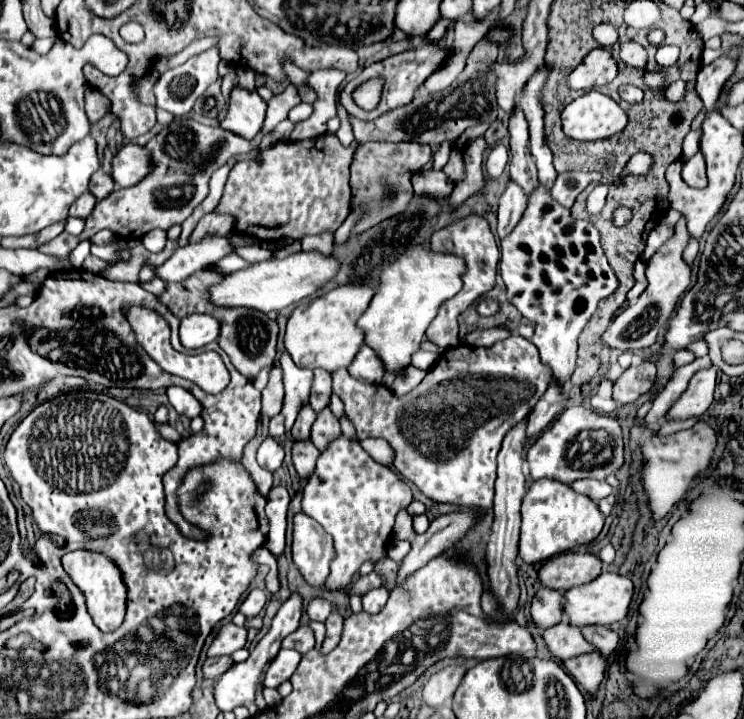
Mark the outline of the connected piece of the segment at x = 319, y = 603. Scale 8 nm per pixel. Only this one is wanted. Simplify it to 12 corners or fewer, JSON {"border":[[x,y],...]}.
{"border":[[314,597],[306,605],[312,621],[324,621],[332,611],[324,597]]}

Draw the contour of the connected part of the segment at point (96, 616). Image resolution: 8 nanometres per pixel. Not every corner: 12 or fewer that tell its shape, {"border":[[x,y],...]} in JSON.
{"border":[[66,553],[64,571],[86,595],[96,627],[116,631],[126,585],[110,557]]}

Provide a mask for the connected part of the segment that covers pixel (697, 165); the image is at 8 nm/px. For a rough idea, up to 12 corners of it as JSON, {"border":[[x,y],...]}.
{"border":[[696,153],[682,167],[682,179],[690,187],[706,185],[706,165]]}

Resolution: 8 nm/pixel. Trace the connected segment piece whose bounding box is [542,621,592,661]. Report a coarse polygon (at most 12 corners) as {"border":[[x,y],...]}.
{"border":[[568,621],[546,629],[550,653],[564,657],[592,649],[580,629]]}

